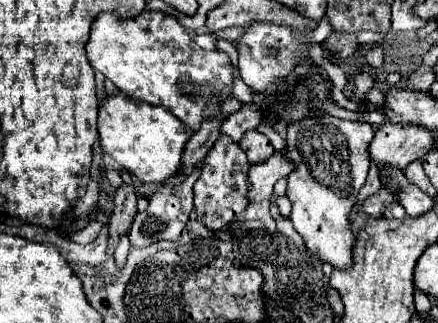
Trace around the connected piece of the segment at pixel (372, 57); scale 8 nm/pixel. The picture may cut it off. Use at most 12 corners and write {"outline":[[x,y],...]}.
{"outline":[[380,45],[366,51],[370,67],[380,69],[384,57]]}

